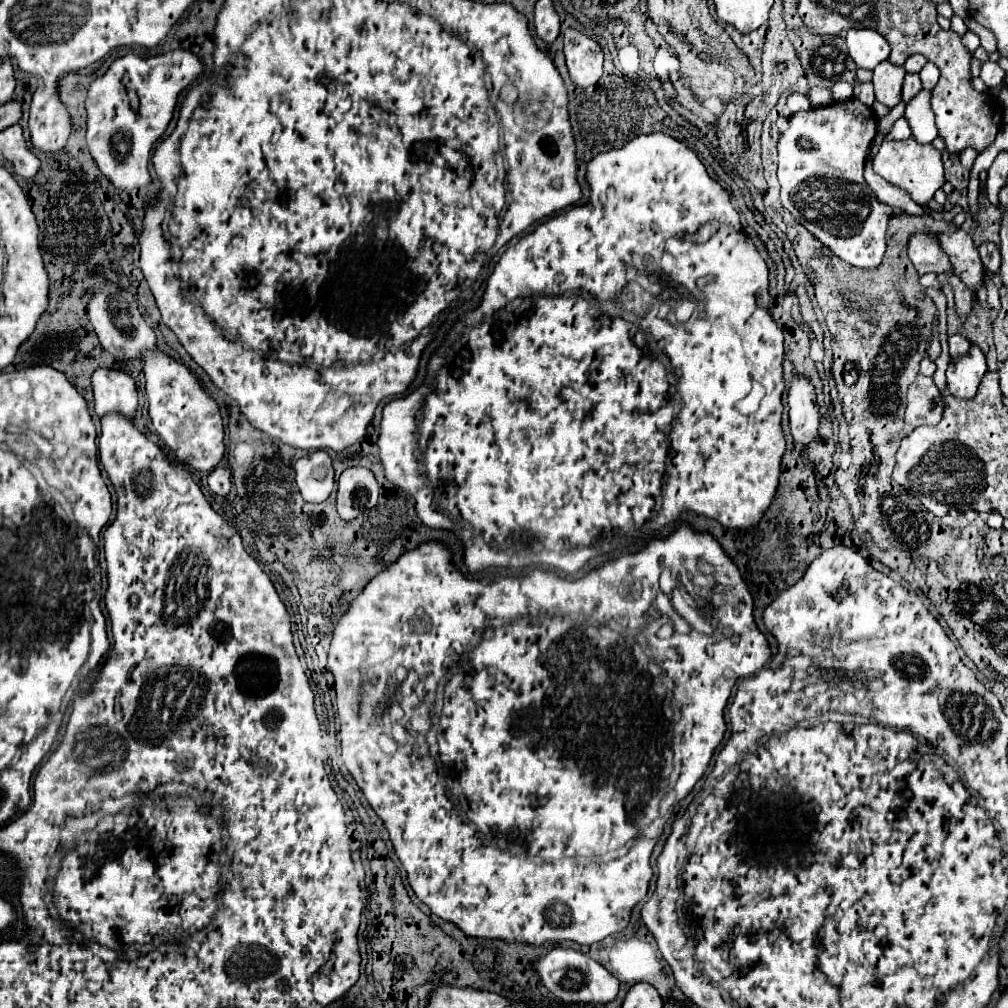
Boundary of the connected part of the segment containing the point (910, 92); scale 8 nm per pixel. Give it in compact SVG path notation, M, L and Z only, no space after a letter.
M906 74L906 80L904 80L904 104L908 104L920 90L922 90L922 86L920 86L918 74Z

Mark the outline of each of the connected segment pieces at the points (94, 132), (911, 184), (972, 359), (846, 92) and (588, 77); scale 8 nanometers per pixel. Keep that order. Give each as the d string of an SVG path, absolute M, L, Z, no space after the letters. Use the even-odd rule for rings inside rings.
M176 48L160 56L126 54L118 58L102 78L96 78L90 84L86 96L86 146L98 164L98 170L114 188L132 190L152 182L148 172L152 146L166 132L178 94L196 82L202 72L204 64L194 52ZM116 134L122 134L122 142L114 142Z
M908 138L902 142L884 140L878 154L872 160L872 166L878 176L882 176L886 182L906 190L910 194L910 198L920 206L926 206L934 198L934 192L940 190L944 184L944 166L942 166L940 152L934 150L930 144L924 144L924 146L918 144L914 138Z
M972 344L970 356L954 358L946 370L948 390L958 400L970 400L976 396L982 376L986 374L986 360L978 346Z
M836 82L832 86L832 96L834 96L836 102L846 100L848 96L852 96L852 84L848 84L848 82Z
M578 30L564 32L564 56L570 80L578 88L594 86L602 76L602 48Z

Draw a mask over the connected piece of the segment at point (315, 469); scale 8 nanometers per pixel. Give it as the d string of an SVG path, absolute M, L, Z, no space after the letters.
M324 450L302 456L296 466L296 484L306 502L324 502L334 490L332 458Z

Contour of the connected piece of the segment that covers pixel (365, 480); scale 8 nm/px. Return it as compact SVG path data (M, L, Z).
M360 466L344 470L338 478L336 490L336 510L340 518L350 522L374 508L378 502L378 492L380 486L370 470Z

